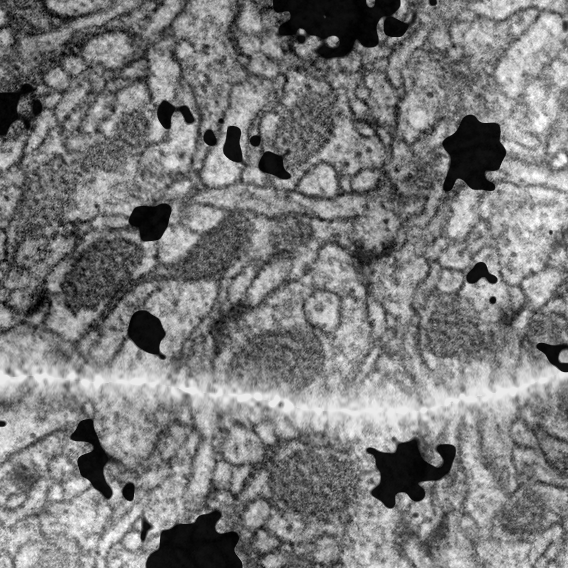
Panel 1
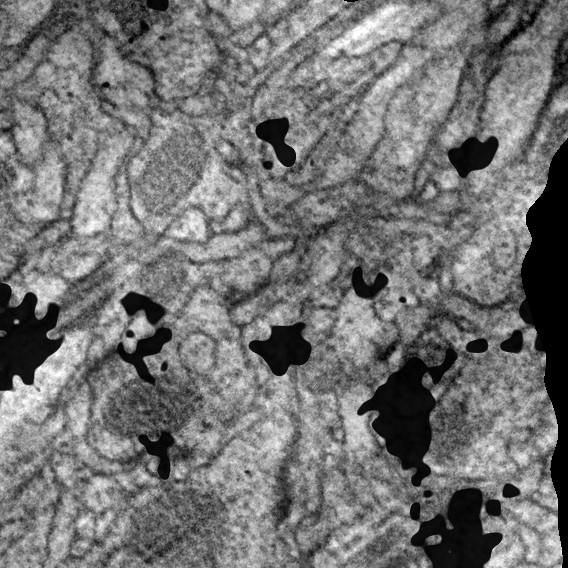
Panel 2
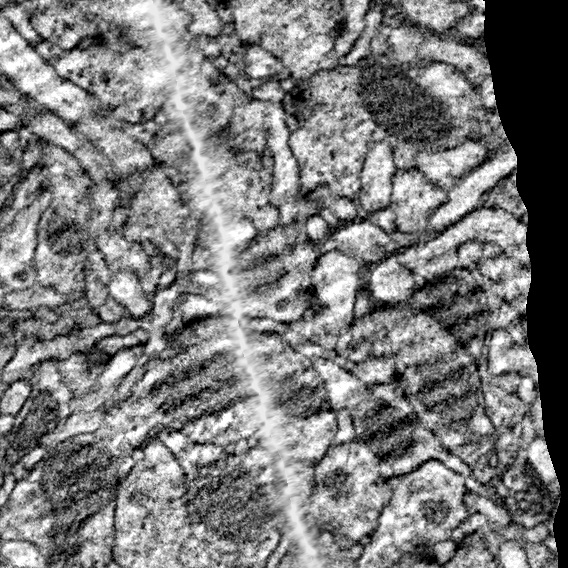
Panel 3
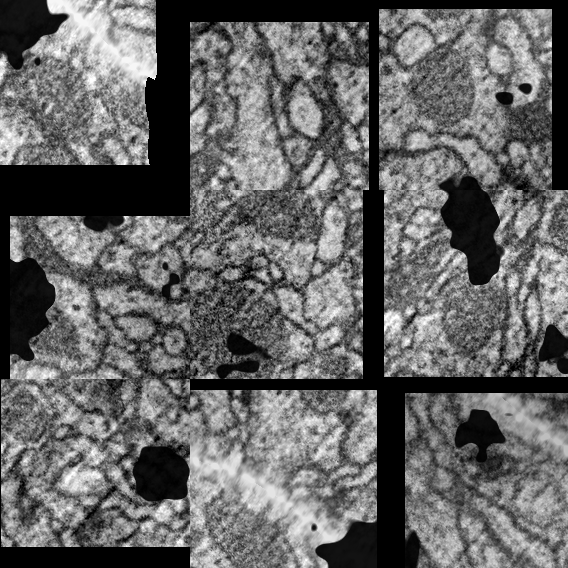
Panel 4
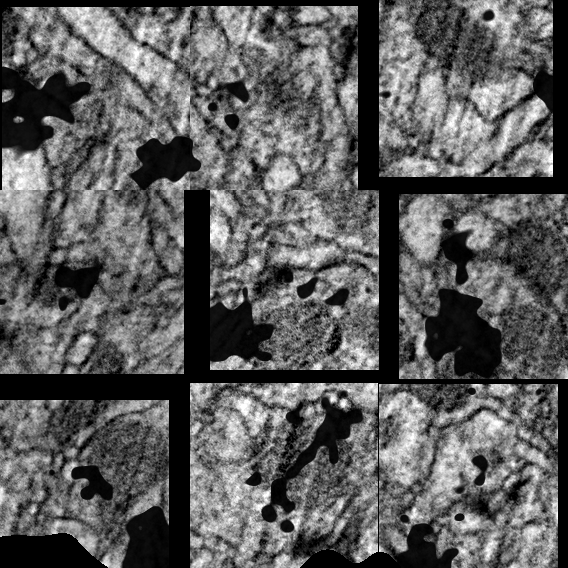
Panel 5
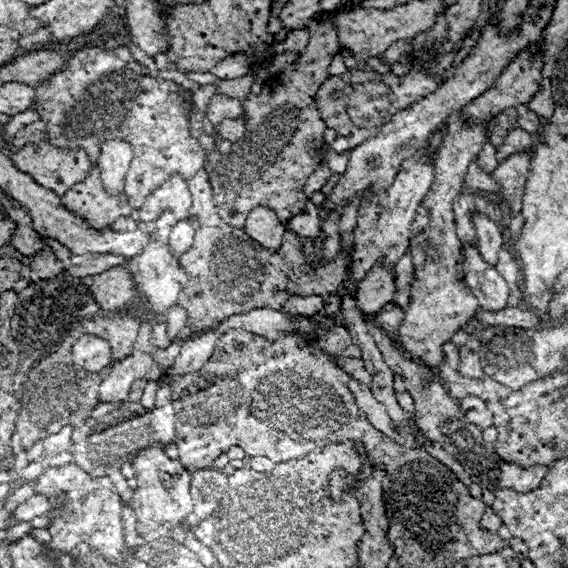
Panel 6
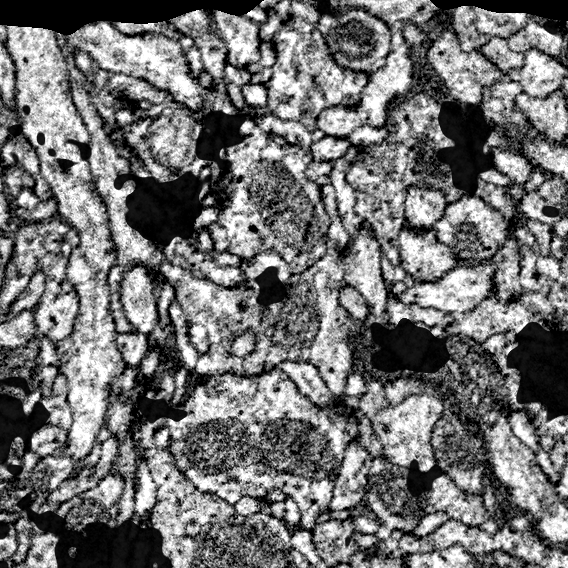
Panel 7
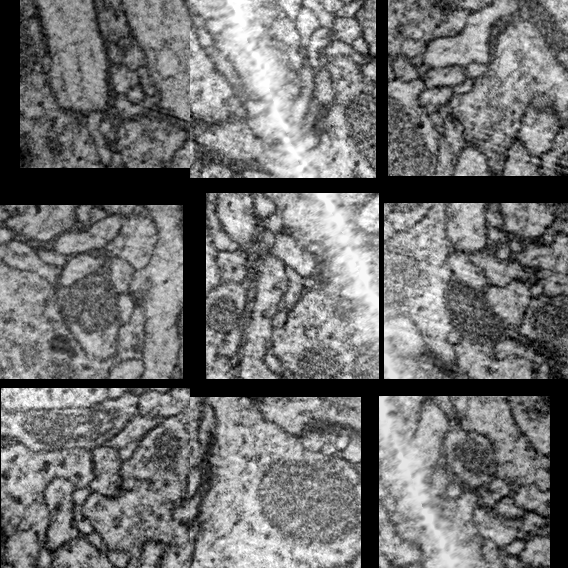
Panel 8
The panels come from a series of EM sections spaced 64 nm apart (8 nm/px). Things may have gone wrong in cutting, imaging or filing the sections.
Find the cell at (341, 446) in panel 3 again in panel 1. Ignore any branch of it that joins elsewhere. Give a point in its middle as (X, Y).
(241, 447)

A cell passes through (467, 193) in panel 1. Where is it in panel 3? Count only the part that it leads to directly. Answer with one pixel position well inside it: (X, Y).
(124, 289)

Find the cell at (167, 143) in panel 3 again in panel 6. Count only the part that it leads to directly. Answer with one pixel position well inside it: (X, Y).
(317, 180)

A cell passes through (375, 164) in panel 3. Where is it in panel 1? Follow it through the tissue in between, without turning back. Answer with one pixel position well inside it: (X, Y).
(164, 73)

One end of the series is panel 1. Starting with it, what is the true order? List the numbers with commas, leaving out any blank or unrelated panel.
1, 2, 8, 7, 4, 6, 5, 3

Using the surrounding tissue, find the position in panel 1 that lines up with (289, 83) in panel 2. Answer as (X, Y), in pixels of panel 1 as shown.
(426, 45)

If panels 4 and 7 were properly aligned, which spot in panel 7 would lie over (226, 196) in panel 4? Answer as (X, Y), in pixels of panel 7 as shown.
(250, 430)

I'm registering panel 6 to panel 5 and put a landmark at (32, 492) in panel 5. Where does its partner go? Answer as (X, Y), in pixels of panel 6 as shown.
(515, 528)

